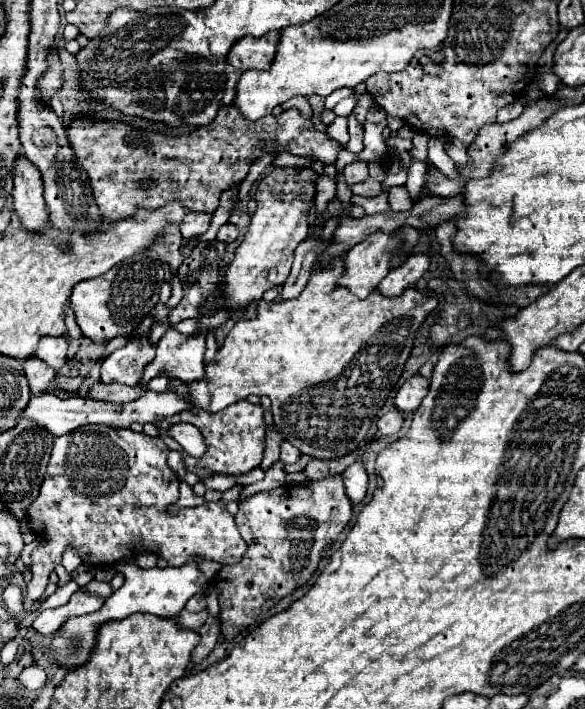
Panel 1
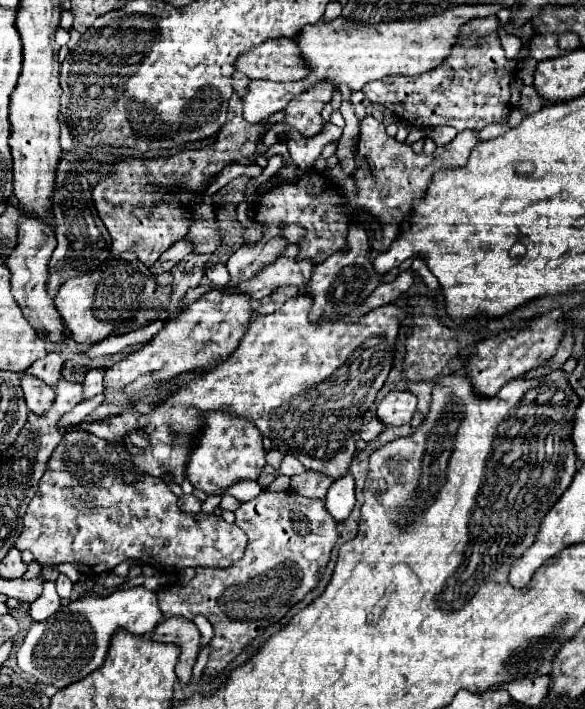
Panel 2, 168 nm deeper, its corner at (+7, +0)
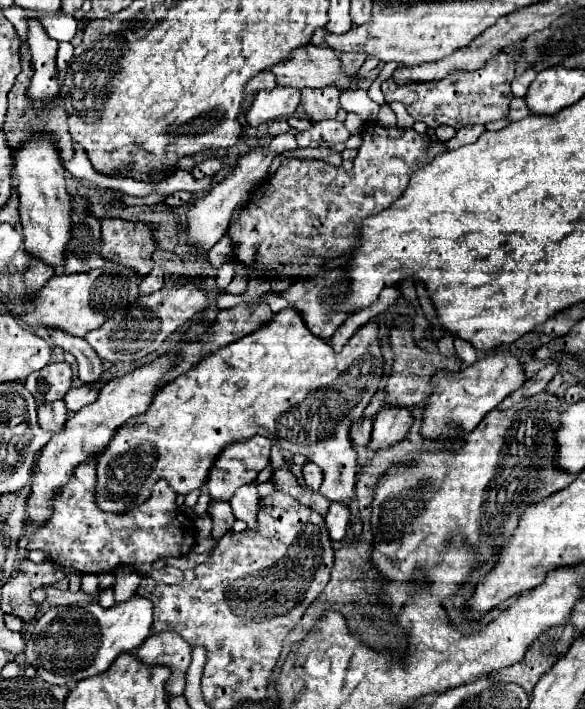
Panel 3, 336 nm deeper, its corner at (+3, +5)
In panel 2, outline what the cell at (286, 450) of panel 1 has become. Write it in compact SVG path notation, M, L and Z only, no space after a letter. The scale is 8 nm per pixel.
M284 456L282 458L282 464L280 464L280 474L286 474L286 476L294 476L294 474L302 474L306 468L294 458L294 456Z

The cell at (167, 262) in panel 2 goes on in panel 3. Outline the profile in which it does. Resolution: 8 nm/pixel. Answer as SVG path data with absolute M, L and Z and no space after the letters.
M146 275L146 277L142 277L140 293L142 293L142 295L148 295L148 293L154 293L154 291L160 291L162 287L164 287L164 279L162 279L162 277Z

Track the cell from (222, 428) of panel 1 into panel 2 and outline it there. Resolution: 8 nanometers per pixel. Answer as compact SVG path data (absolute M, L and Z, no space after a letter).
M207 412L202 418L204 426L200 428L200 436L196 436L196 448L192 448L186 464L186 478L192 486L206 494L222 494L222 488L234 482L256 480L266 464L266 450L262 446L262 434L252 420L232 416L232 412Z

